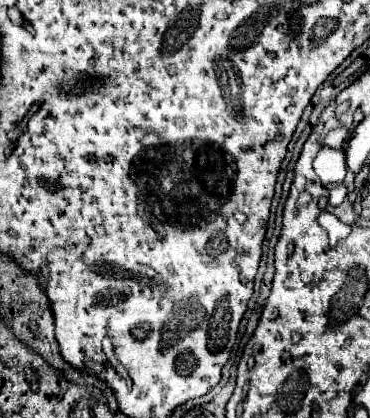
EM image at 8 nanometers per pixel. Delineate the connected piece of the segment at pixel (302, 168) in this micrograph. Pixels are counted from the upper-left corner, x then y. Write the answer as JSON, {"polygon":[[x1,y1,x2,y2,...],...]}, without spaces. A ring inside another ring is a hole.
{"polygon":[[313,127,311,135,309,135,309,139,305,141,303,151,301,151,299,159,297,159,297,165,295,165,295,173,305,175,307,179,313,179,313,167,311,167,311,163,313,163,313,159,315,159,315,145,313,145,313,143,315,143,315,131,317,131,317,127]]}

